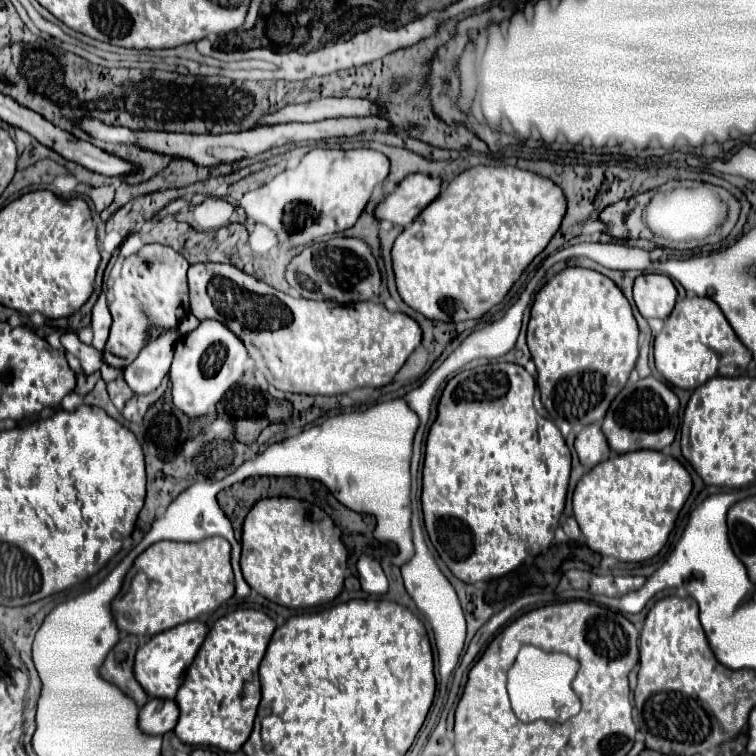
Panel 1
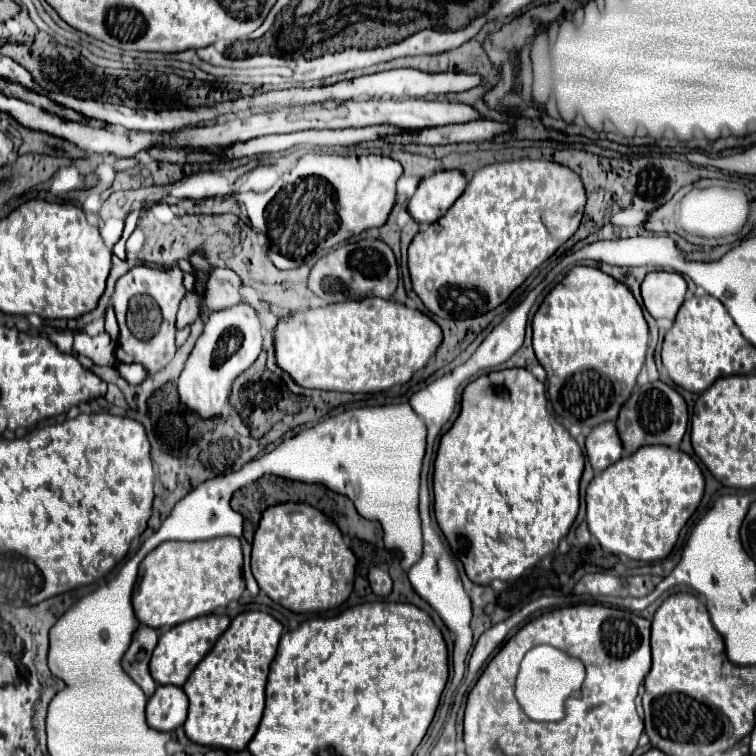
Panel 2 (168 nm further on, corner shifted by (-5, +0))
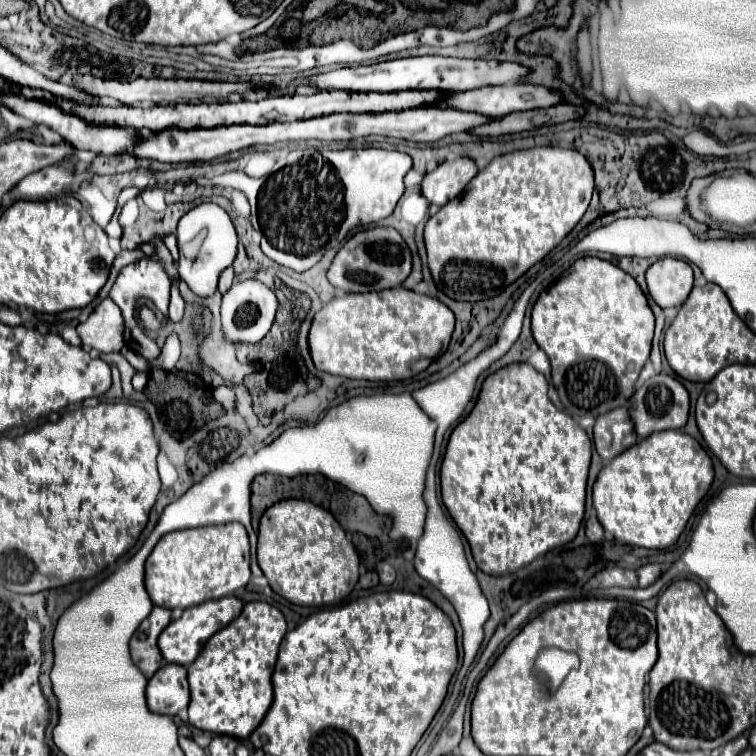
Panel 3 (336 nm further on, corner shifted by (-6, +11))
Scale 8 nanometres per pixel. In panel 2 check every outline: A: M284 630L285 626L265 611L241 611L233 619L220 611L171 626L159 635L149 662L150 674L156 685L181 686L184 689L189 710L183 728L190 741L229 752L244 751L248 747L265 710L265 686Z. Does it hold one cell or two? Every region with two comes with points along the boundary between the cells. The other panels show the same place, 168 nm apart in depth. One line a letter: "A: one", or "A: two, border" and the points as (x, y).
A: two, border (231, 619), (226, 630), (193, 668), (182, 686)

